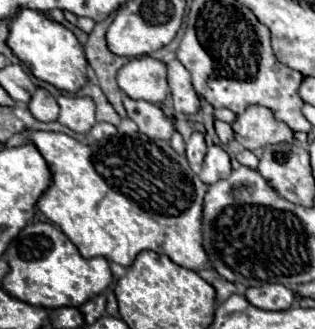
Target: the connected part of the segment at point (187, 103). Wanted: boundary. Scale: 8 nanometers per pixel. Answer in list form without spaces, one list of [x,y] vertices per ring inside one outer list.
[[[178,59],[166,63],[166,67],[168,67],[168,85],[172,91],[172,99],[174,99],[174,109],[186,115],[196,113],[200,107],[200,101],[192,87],[188,69]]]

